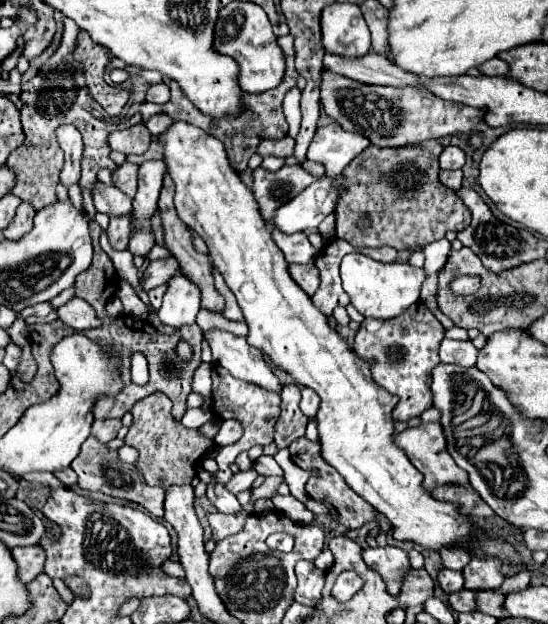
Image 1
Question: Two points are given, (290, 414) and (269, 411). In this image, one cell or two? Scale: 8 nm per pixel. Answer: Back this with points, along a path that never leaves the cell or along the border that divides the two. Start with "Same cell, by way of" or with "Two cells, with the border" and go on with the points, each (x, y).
Two cells, with the border (274, 442), (276, 419), (279, 419), (281, 411), (280, 405), (282, 400), (280, 396)

